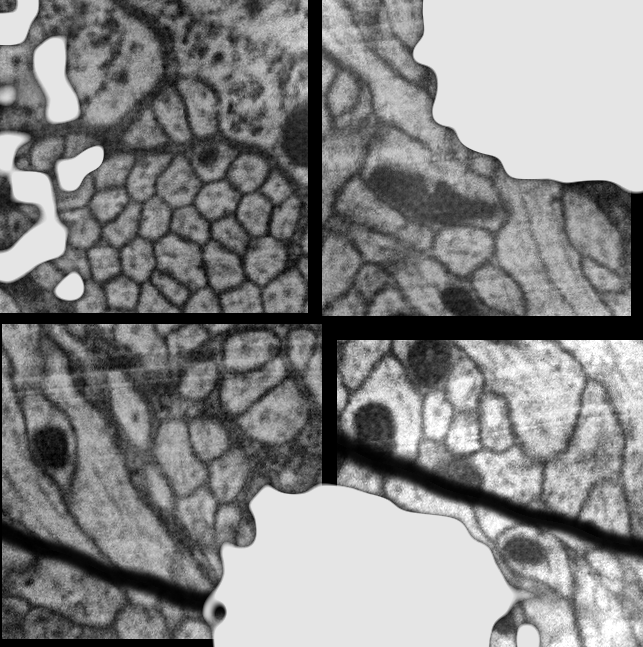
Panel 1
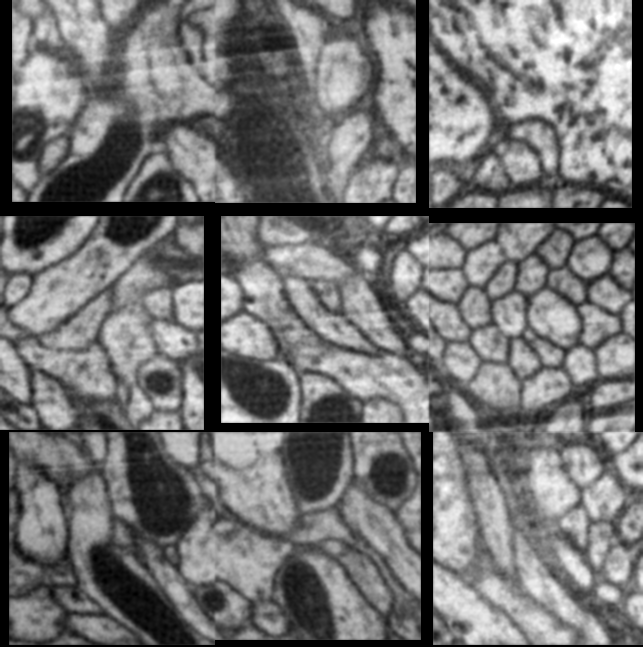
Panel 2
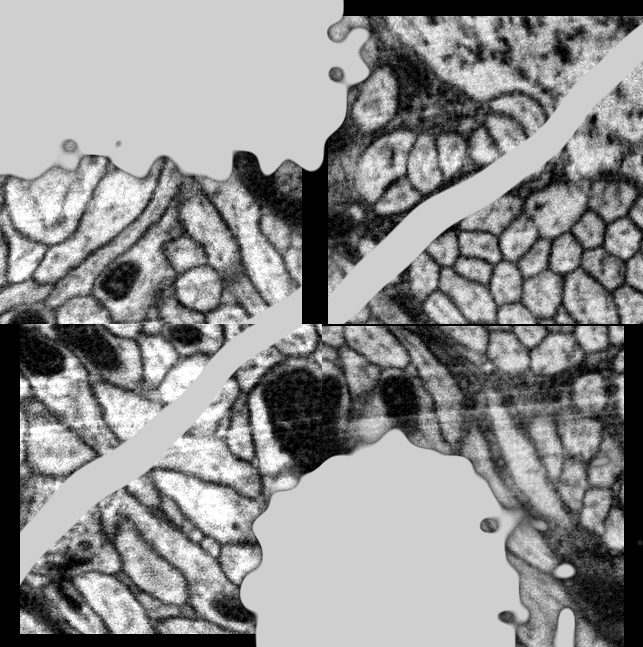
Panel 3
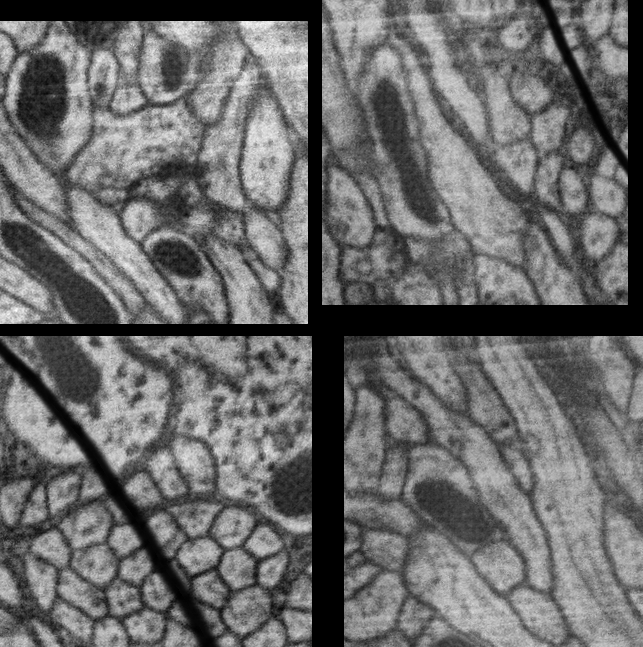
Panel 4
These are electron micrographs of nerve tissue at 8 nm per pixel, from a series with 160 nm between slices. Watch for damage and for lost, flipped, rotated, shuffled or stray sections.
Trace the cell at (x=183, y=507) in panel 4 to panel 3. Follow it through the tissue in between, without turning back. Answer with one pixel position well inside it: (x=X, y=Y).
(x=612, y=201)

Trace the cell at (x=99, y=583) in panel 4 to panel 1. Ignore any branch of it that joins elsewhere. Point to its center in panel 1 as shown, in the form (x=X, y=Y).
(x=79, y=228)

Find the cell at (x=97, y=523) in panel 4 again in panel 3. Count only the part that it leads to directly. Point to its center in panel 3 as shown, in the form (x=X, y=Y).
(x=486, y=246)

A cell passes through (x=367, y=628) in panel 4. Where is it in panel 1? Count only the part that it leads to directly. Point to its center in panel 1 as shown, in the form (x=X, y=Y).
(x=335, y=272)

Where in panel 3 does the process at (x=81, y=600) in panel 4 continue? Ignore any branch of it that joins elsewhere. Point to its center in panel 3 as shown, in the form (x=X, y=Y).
(x=475, y=300)

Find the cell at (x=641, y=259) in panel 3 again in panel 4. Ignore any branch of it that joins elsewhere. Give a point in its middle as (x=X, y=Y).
(x=209, y=588)

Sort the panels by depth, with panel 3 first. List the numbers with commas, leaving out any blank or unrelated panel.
3, 2, 1, 4

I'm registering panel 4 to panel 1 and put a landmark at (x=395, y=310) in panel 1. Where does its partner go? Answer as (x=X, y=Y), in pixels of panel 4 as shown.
(x=441, y=627)

